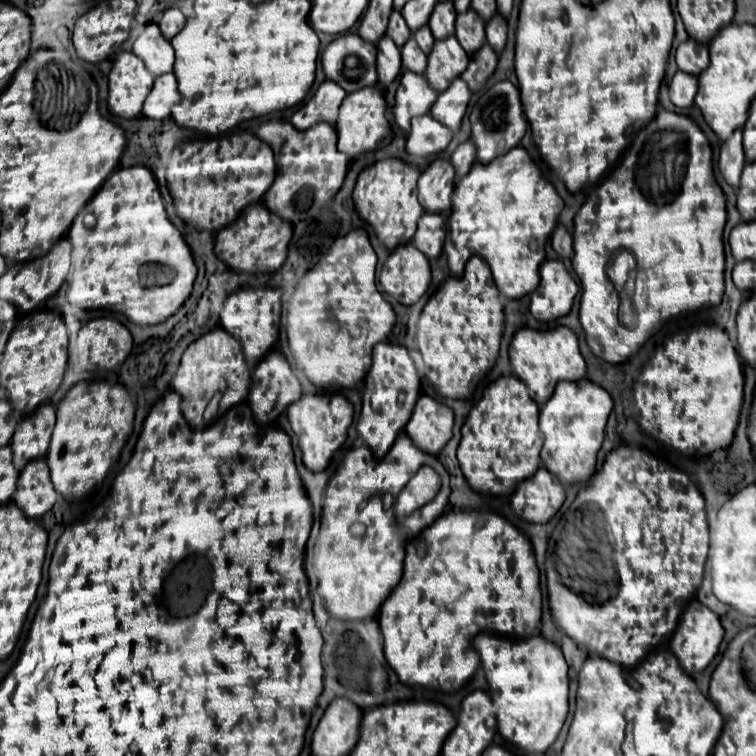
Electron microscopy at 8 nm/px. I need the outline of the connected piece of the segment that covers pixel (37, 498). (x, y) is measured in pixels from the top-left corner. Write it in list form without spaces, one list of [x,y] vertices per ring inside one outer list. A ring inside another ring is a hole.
[[[34,460],[26,470],[20,472],[18,490],[14,494],[14,504],[28,516],[44,516],[56,502],[58,494],[50,480],[50,470],[44,460]]]

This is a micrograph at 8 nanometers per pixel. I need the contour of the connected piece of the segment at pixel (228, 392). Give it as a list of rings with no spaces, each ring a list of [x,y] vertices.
[[[212,330],[204,336],[200,336],[196,342],[192,342],[180,362],[180,368],[174,376],[174,390],[182,396],[182,414],[186,422],[194,430],[204,428],[204,408],[212,400],[216,392],[222,392],[220,400],[220,412],[226,412],[230,406],[246,400],[246,394],[252,383],[251,370],[248,370],[244,362],[244,354],[240,348],[240,342],[226,334],[226,330]]]

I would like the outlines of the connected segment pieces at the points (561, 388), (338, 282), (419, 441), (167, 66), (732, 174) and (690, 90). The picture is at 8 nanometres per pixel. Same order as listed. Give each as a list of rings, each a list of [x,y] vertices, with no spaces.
[[[582,378],[580,382],[558,382],[552,398],[540,410],[540,430],[544,434],[542,464],[562,482],[586,482],[596,468],[596,454],[604,440],[604,428],[612,412],[610,394]]]
[[[364,230],[336,238],[320,262],[304,274],[288,306],[288,344],[296,366],[316,388],[354,388],[366,376],[372,348],[390,334],[396,314],[376,288],[377,255]]]
[[[422,394],[414,406],[410,422],[406,424],[406,434],[422,452],[440,454],[440,450],[452,438],[452,426],[454,412],[434,398]]]
[[[152,22],[146,30],[136,38],[132,52],[144,60],[146,68],[154,74],[166,74],[174,68],[174,50],[172,44],[162,36],[160,28]]]
[[[736,130],[720,146],[720,160],[718,160],[718,168],[720,168],[722,176],[724,176],[724,180],[732,188],[738,188],[744,164],[746,164],[746,160],[744,160],[744,150],[742,150],[742,130]]]
[[[676,72],[670,84],[670,100],[678,106],[678,108],[690,108],[694,104],[696,98],[696,90],[698,90],[698,80],[692,74],[686,72]]]

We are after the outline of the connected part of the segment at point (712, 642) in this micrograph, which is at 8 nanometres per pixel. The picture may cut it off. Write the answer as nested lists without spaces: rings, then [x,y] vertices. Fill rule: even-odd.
[[[692,600],[678,622],[678,628],[672,636],[670,648],[686,672],[702,672],[718,654],[722,636],[724,636],[724,628],[722,628],[718,616],[712,610],[708,610],[704,604],[700,604],[698,600]]]

